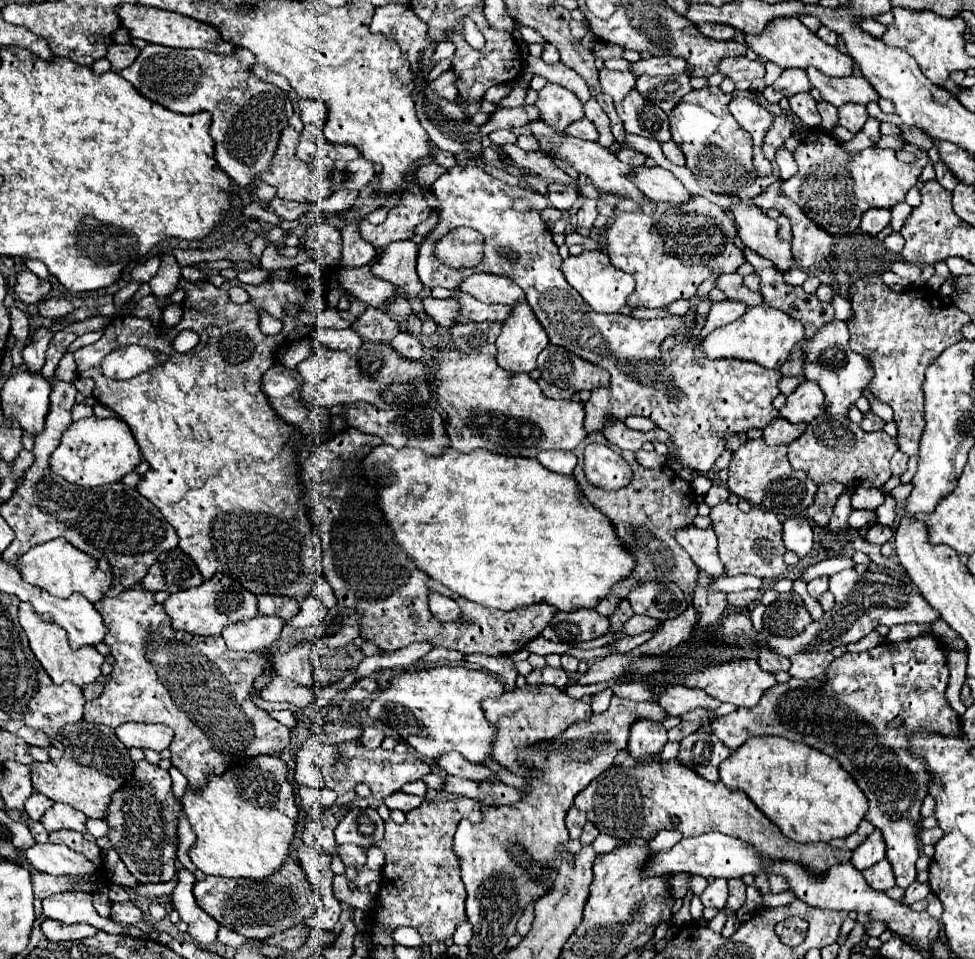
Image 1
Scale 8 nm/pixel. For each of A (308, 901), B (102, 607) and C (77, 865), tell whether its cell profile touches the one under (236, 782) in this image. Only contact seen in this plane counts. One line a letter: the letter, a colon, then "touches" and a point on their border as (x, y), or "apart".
A: touches (247, 877)
B: touches (228, 768)
C: apart

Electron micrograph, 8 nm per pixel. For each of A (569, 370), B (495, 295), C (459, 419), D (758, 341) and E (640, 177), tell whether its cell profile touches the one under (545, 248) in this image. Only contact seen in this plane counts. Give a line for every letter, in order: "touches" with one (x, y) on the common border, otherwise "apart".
A: touches (588, 361)
B: touches (497, 274)
C: touches (584, 419)
D: touches (735, 358)
E: apart

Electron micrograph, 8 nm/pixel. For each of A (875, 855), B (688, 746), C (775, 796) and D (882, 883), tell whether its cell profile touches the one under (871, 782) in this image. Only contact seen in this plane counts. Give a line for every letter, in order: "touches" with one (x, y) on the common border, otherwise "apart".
A: touches (883, 840)
B: touches (719, 739)
C: touches (818, 751)
D: touches (892, 870)

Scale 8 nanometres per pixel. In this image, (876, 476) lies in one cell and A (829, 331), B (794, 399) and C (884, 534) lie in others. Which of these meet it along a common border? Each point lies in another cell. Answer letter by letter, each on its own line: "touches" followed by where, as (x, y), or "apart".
A: touches (835, 415)
B: touches (815, 417)
C: apart

